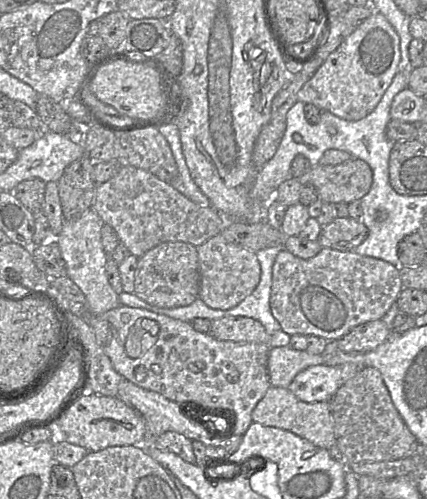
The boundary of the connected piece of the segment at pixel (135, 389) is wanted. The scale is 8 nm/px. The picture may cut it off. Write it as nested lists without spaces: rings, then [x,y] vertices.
[[[127,379],[120,381],[117,396],[114,397],[120,398],[123,402],[133,407],[144,418],[147,432],[153,438],[157,438],[167,431],[174,431],[184,435],[191,441],[196,440],[208,446],[221,447],[227,451],[228,456],[238,449],[242,441],[243,436],[233,435],[232,428],[226,431],[214,430],[209,427],[210,424],[203,423],[210,430],[207,431],[201,422],[195,420],[198,414],[203,413],[200,410],[191,408],[188,412],[188,408],[185,405],[183,405],[182,409],[181,404],[173,402],[157,392],[141,388]]]

